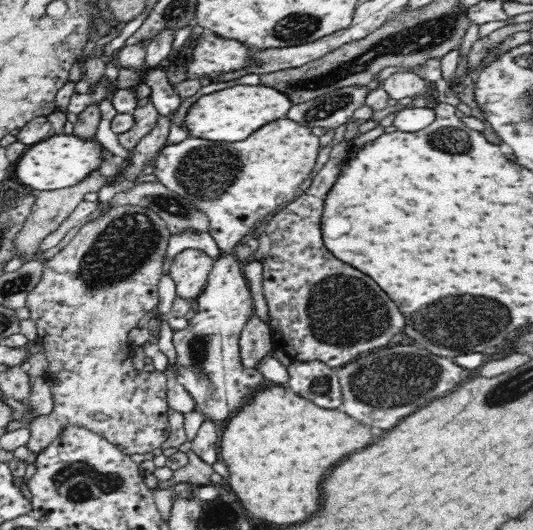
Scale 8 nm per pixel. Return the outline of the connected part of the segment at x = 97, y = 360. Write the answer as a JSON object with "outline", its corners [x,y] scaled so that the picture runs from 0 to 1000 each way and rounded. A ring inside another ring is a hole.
{"outline":[[[225,389],[205,394],[182,413],[159,421],[129,460],[86,494],[81,521],[73,536],[69,536],[58,555],[49,558],[49,577],[56,585],[56,600],[68,608],[73,634],[71,645],[77,647],[83,668],[92,683],[86,711],[96,747],[101,755],[101,768],[92,781],[69,785],[54,796],[51,806],[56,811],[56,828],[49,838],[54,851],[79,853],[88,845],[90,838],[96,838],[103,828],[111,826],[116,819],[116,811],[126,806],[156,806],[167,813],[174,813],[193,823],[193,826],[199,826],[208,838],[214,838],[225,853],[236,855],[238,858],[285,853],[295,845],[304,845],[306,834],[315,828],[321,806],[313,789],[315,755],[311,745],[313,723],[310,708],[306,708],[304,700],[274,704],[250,696],[246,677],[251,662],[248,645],[242,645],[240,630],[244,623],[257,621],[261,604],[272,600],[276,589],[280,589],[283,581],[291,581],[298,572],[295,536],[298,536],[298,526],[302,525],[302,502],[306,502],[306,487],[311,483],[321,442],[323,438],[313,430],[310,417],[306,417],[295,402],[259,389]]]}

